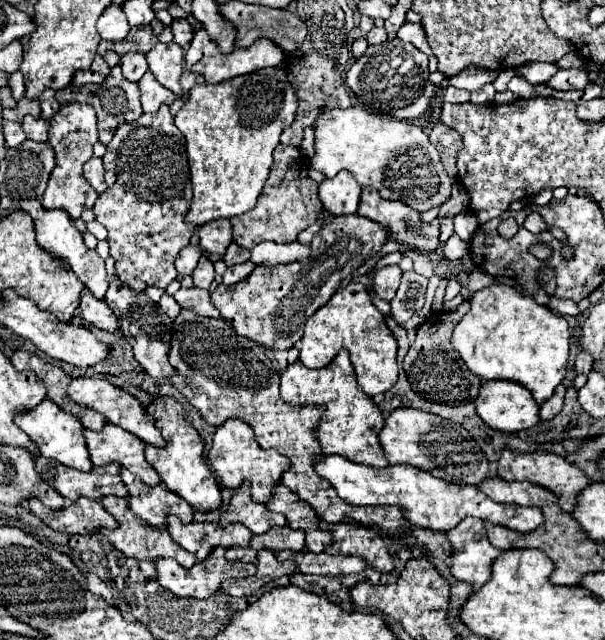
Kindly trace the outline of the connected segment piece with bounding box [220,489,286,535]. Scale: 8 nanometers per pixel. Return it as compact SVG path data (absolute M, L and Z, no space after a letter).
M236 491L228 503L228 509L220 515L220 523L244 523L252 533L260 535L268 529L286 525L286 517L280 513L270 513L262 503L252 501L250 491Z

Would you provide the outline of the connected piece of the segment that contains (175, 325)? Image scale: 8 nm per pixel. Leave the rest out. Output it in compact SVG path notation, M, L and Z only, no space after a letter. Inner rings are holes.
M180 309L178 317L172 321L168 361L182 379L182 383L176 383L176 389L200 411L206 423L216 427L230 417L240 417L254 429L258 445L262 449L276 449L282 455L290 457L291 467L282 475L280 483L296 493L302 501L310 503L322 521L340 523L340 519L348 517L362 525L372 525L388 531L390 535L410 531L412 525L402 517L402 511L398 507L388 507L388 511L380 511L378 507L356 507L344 503L336 495L336 489L326 479L314 473L312 463L322 455L320 443L314 437L314 427L318 427L324 407L290 407L290 403L284 403L278 393L278 373L272 367L270 359L266 359L264 347L260 347L252 339L236 335L226 319L204 319L194 311ZM198 379L206 379L206 405L198 405Z

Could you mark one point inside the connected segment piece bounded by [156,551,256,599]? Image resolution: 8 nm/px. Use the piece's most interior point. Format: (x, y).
(202, 580)

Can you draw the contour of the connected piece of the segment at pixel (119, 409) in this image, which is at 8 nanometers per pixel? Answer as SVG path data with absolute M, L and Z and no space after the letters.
M88 377L72 379L72 383L68 385L68 395L70 395L70 399L72 399L74 403L84 405L84 407L88 407L88 409L94 409L94 411L102 413L108 423L118 425L118 427L122 427L124 431L130 431L132 435L136 435L136 437L142 439L144 443L158 445L158 447L164 445L164 439L162 439L160 431L158 431L158 429L154 427L154 423L146 417L146 413L144 413L140 401L138 401L134 395L126 393L124 389L112 385L110 381L106 381L106 379L88 379Z

